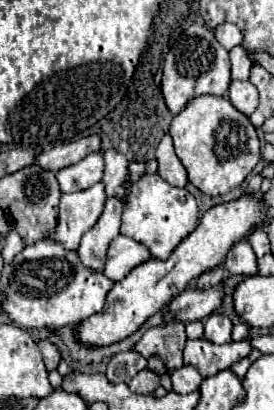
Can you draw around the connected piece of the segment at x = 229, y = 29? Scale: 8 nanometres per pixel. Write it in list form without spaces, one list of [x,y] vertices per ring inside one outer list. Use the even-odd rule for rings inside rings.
[[[224,23],[224,27],[220,27],[220,31],[214,31],[214,33],[224,49],[232,49],[232,47],[240,45],[240,31],[236,31],[236,27],[232,27],[232,23]]]

